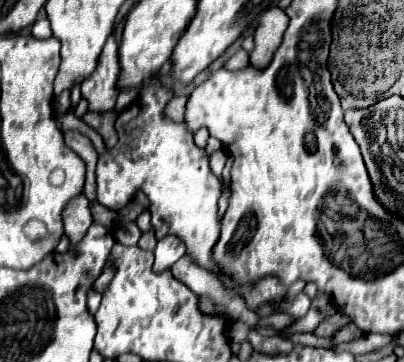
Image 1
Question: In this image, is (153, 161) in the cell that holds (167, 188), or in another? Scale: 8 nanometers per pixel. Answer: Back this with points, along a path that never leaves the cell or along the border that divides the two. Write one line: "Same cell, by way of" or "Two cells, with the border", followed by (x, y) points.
Same cell, by way of (165, 166)

